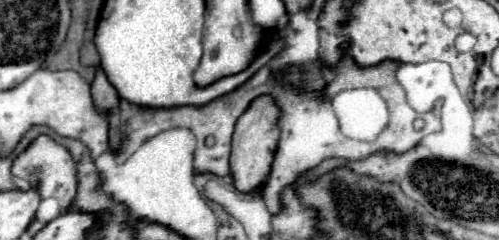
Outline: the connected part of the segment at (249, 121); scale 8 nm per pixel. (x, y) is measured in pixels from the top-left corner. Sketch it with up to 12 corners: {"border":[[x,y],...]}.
{"border":[[272,95],[240,115],[230,169],[238,191],[272,169],[280,107]]}

